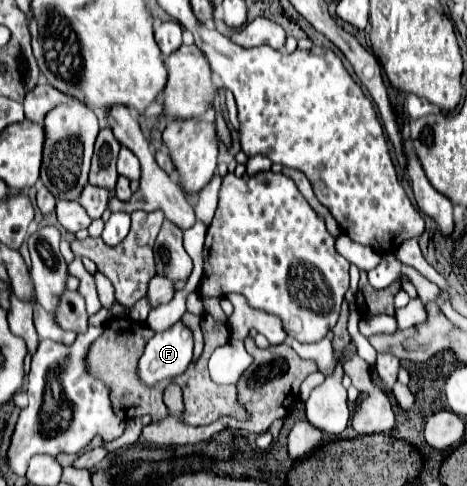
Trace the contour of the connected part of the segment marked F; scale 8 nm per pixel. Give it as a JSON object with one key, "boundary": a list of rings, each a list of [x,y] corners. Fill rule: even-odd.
{"boundary":[[[179,321],[163,333],[149,339],[137,367],[139,381],[155,387],[165,379],[179,377],[193,357],[193,333]]]}

